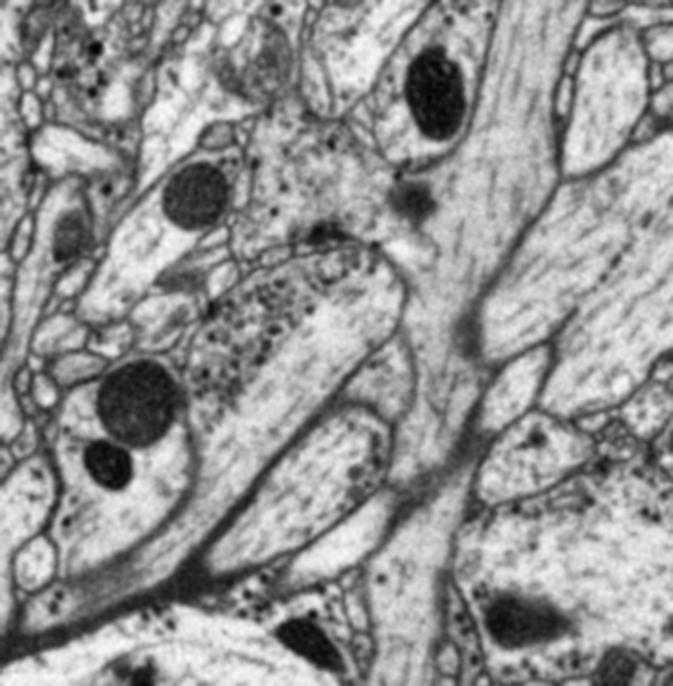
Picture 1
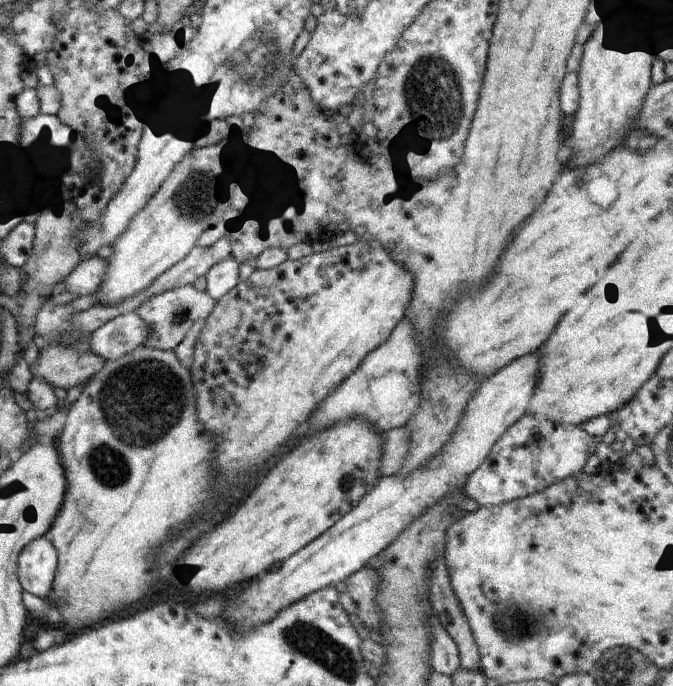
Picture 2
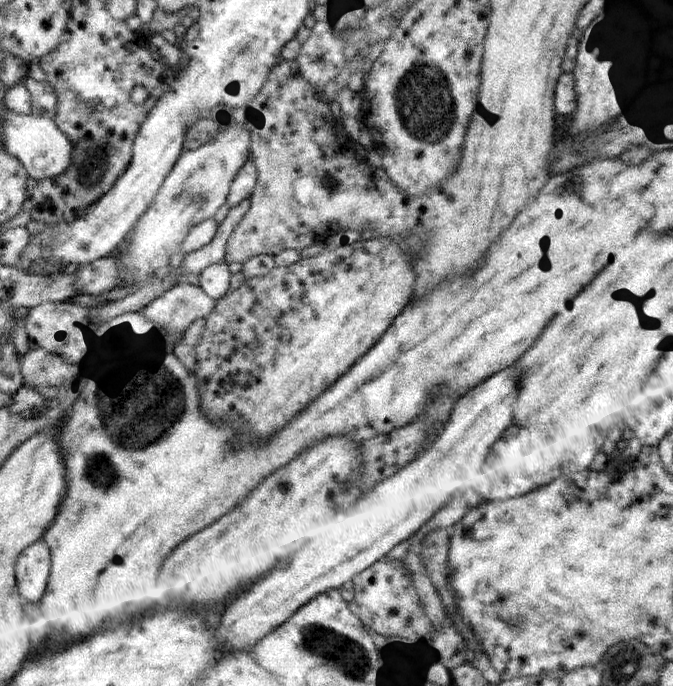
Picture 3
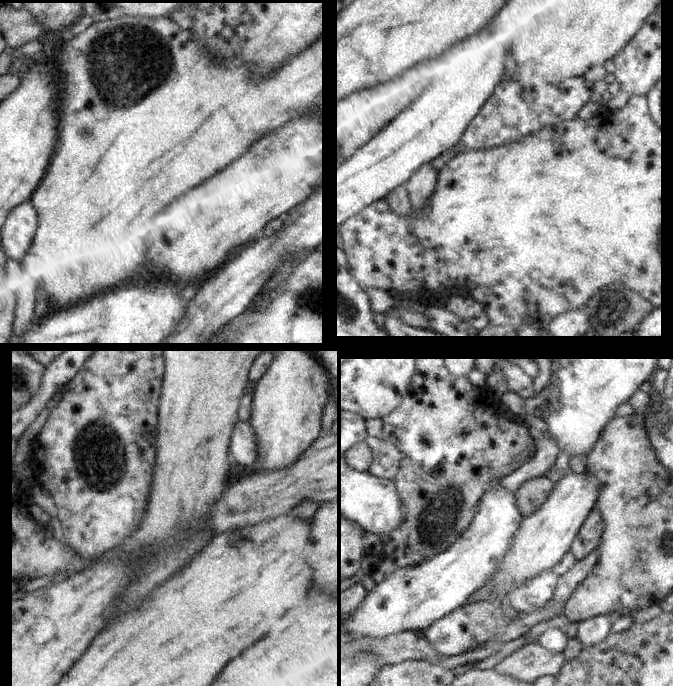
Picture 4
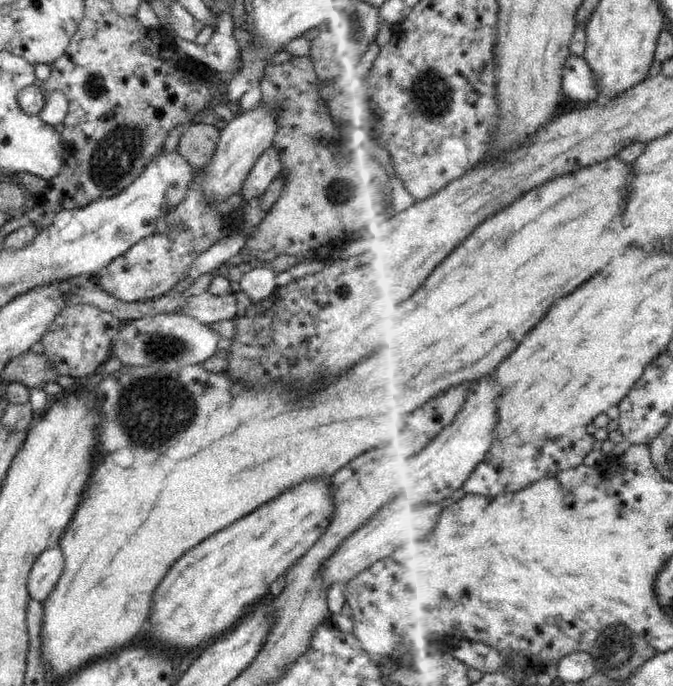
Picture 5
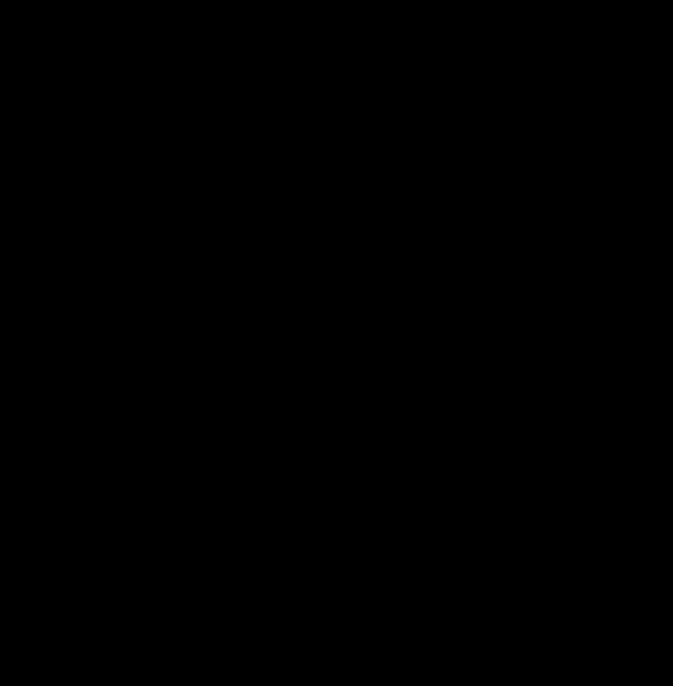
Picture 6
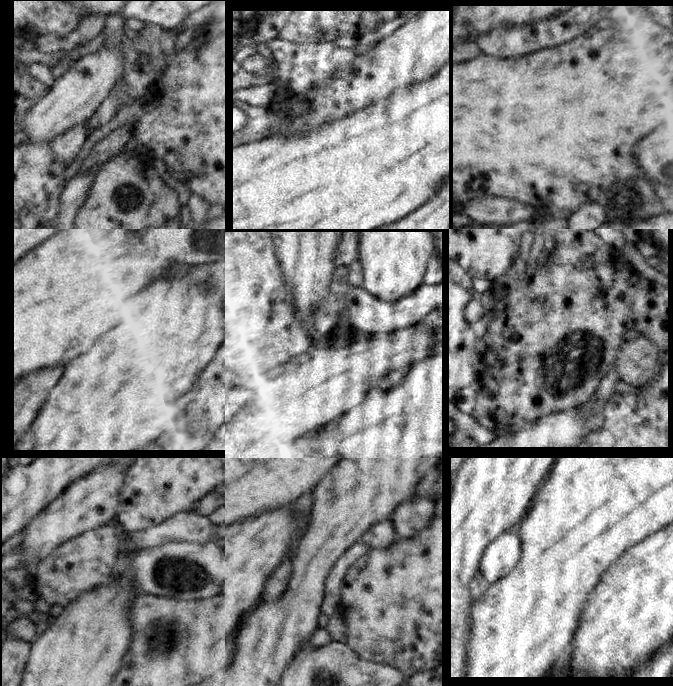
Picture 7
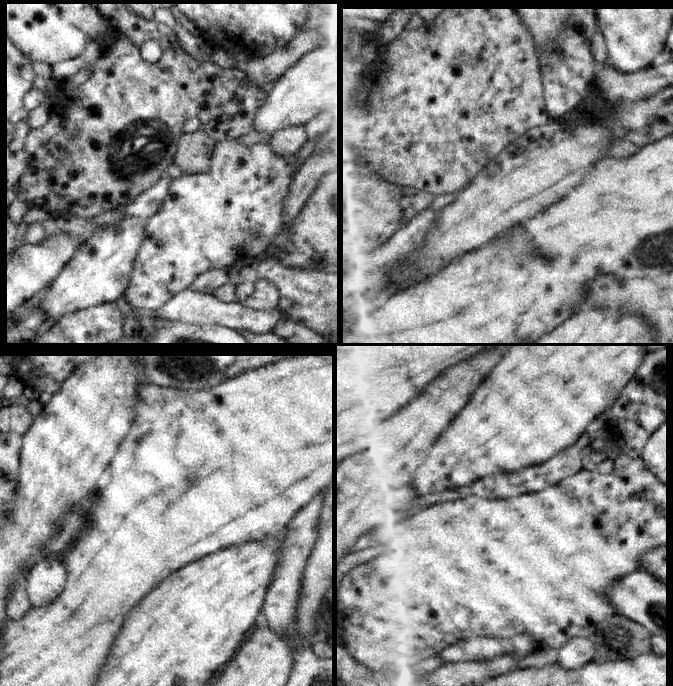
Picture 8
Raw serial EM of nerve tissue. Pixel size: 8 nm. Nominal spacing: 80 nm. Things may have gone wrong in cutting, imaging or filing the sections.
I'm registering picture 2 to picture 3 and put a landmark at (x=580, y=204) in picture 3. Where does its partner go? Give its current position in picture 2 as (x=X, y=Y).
(x=587, y=201)

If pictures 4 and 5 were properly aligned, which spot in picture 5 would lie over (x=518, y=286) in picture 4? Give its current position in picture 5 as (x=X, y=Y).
(x=521, y=633)

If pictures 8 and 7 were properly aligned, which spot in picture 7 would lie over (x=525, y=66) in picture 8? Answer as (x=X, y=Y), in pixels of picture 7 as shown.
(x=286, y=291)

